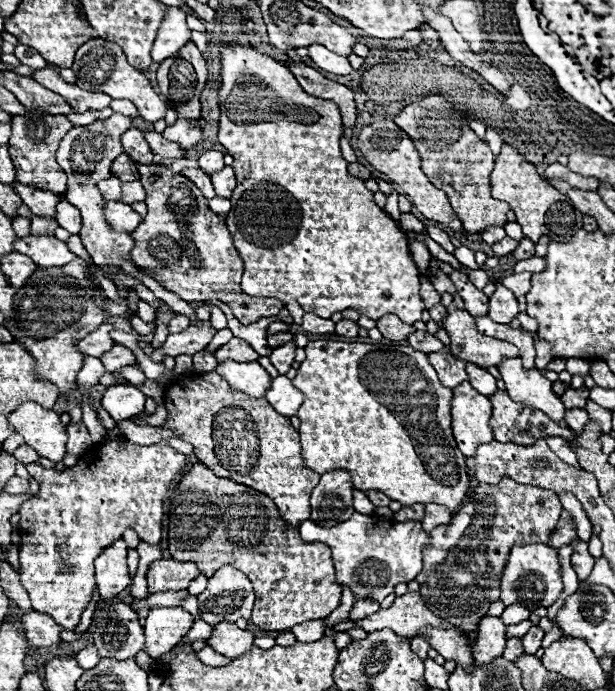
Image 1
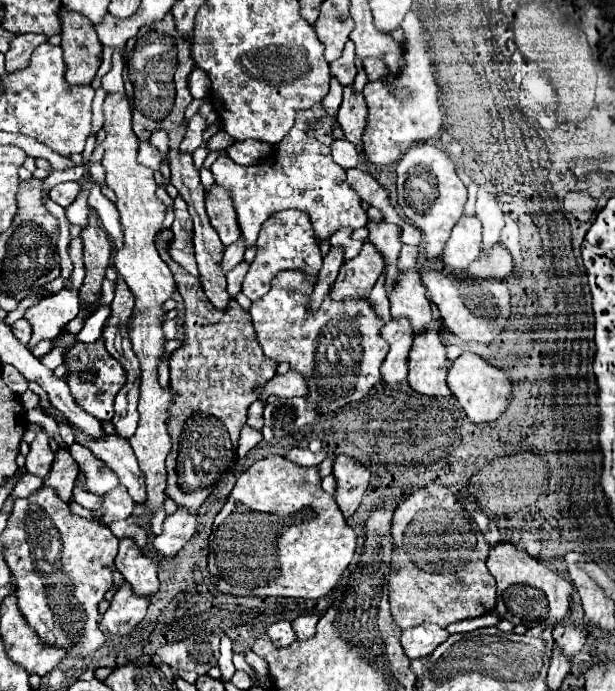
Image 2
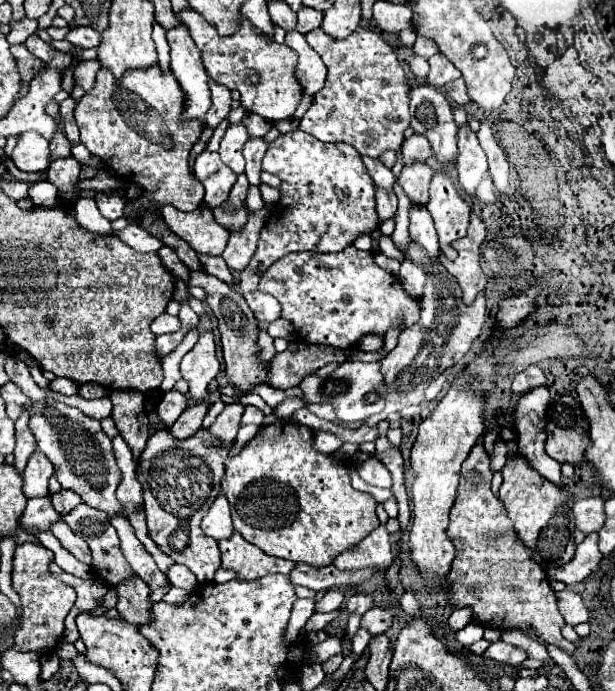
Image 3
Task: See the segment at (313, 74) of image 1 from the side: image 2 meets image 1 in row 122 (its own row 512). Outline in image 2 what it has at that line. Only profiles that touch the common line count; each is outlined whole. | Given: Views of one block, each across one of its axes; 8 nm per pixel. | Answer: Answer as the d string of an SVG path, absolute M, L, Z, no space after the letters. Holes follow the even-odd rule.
M336 456L334 462L334 472L338 480L338 490L336 490L336 502L346 518L350 518L356 508L360 506L360 500L368 488L370 482L370 472L366 466L350 456Z

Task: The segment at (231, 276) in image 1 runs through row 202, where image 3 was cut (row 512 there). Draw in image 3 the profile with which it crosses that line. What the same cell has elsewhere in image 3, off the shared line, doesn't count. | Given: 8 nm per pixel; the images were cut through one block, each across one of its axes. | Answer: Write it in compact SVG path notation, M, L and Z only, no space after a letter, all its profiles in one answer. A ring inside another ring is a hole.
M156 430L150 434L148 444L146 444L144 452L140 454L138 466L136 466L136 476L138 476L138 482L142 484L142 498L144 498L144 508L146 508L146 516L148 516L150 538L158 544L158 548L162 552L172 556L178 564L184 564L186 568L190 568L196 574L198 582L212 582L214 572L220 568L218 542L214 538L208 538L200 528L202 518L206 516L208 508L212 506L212 502L216 500L216 496L222 490L220 478L224 476L224 456L220 452L228 454L228 450L232 448L232 444L222 450L212 448L212 446L218 446L214 442L216 440L206 430L198 430L188 440L176 440L176 438L172 438L172 434L168 430Z

